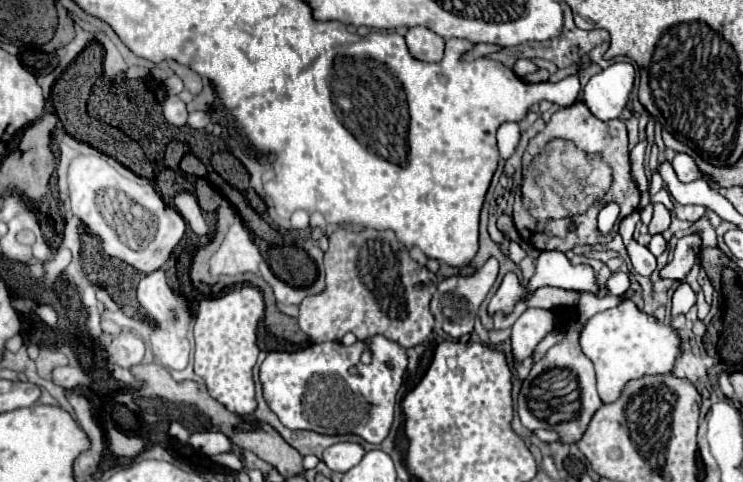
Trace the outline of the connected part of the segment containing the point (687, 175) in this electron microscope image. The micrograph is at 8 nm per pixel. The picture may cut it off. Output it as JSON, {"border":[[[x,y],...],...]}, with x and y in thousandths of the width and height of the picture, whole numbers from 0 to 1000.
{"border":[[[921,317],[910,322],[907,334],[904,334],[904,346],[907,346],[907,355],[910,355],[910,363],[913,363],[913,371],[918,380],[929,380],[934,371],[950,371],[956,380],[956,388],[961,388],[961,392],[966,388],[961,376],[956,376],[950,363],[945,363],[939,355],[939,346],[937,346],[937,338],[934,338],[934,330],[929,322],[921,322]]]}

